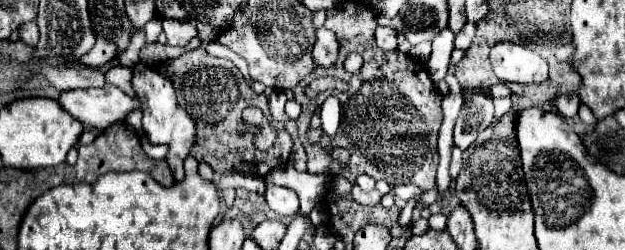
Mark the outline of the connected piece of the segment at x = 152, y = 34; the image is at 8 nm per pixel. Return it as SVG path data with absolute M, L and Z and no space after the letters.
M153 17L153 19L151 19L147 25L145 25L147 41L149 41L149 43L155 43L161 31L163 31L163 29L161 29L161 19L159 19L159 17Z

